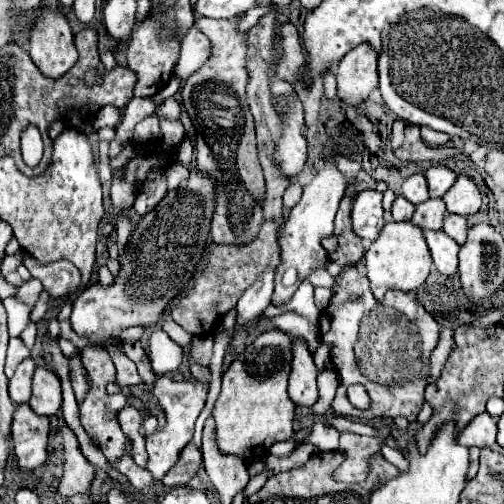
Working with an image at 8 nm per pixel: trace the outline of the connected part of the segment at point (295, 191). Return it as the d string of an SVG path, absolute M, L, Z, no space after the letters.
M293 179L291 185L289 185L289 189L283 195L283 205L287 209L291 209L291 207L295 207L299 203L299 197L301 197L301 185L299 185L297 179Z

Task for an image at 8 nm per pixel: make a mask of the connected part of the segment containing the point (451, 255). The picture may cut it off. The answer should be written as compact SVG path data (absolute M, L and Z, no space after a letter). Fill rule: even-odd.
M423 231L423 235L429 245L429 251L431 251L437 271L441 275L455 275L459 245L451 237L447 237L443 231Z

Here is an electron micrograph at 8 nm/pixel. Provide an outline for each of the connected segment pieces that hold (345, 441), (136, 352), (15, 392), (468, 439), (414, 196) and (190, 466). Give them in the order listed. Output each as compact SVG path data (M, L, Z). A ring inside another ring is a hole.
M379 427L381 439L361 437L353 433L341 433L339 449L345 453L345 461L335 469L333 479L341 483L363 483L369 475L369 459L381 451L383 437L391 435L391 427Z
M125 341L123 343L123 351L135 363L139 363L145 357L145 349L143 349L143 345L139 341Z
M31 357L23 359L15 371L15 375L9 379L9 397L15 405L29 403L31 399L31 377L35 371L35 363Z
M481 413L475 417L459 435L457 441L459 445L465 447L493 447L495 445L495 435L497 435L497 421L489 413Z
M411 175L409 179L405 179L401 191L403 191L403 197L409 199L413 205L419 205L419 203L429 199L427 181L425 181L423 175Z
M189 443L187 449L183 449L183 455L179 455L179 461L175 463L175 469L171 469L171 473L167 473L167 477L163 479L163 485L165 487L187 485L189 479L197 473L201 461L203 461L201 451L193 443Z

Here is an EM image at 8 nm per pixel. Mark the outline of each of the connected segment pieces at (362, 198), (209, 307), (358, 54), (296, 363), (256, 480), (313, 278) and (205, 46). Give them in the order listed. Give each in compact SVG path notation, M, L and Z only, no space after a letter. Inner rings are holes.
M363 191L355 197L353 209L351 209L353 231L365 241L375 241L375 237L385 225L381 201L383 201L383 195L379 191Z
M275 221L265 223L257 235L257 239L249 245L217 245L211 243L207 247L207 265L193 277L193 291L185 297L177 299L173 307L173 321L179 323L191 335L207 335L217 327L219 317L233 309L243 295L243 291L253 285L255 277L263 273L267 267L279 265L279 247L277 247L277 229Z
M363 43L351 49L337 67L337 99L347 105L367 101L371 89L377 87L377 53Z
M293 339L293 365L289 375L289 397L299 407L311 407L317 403L317 367L303 339Z
M263 471L261 475L257 475L257 477L253 477L251 481L249 481L249 485L245 487L245 497L249 497L249 495L253 495L255 491L259 491L263 485L265 485L265 481L267 481L267 471Z
M325 267L315 269L307 279L311 281L311 285L313 285L313 287L327 287L327 289L331 289L331 287L335 285L335 279L327 273L327 269L325 269Z
M191 27L181 41L181 55L179 55L179 61L175 63L173 75L185 81L207 61L209 53L211 53L211 41L197 27Z

